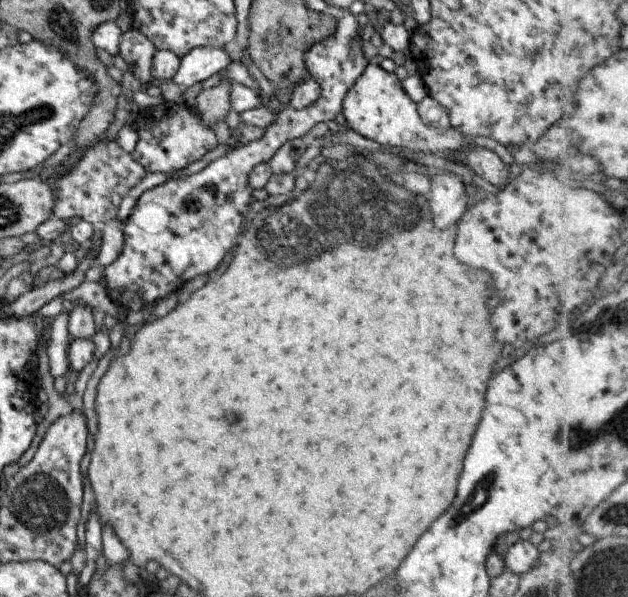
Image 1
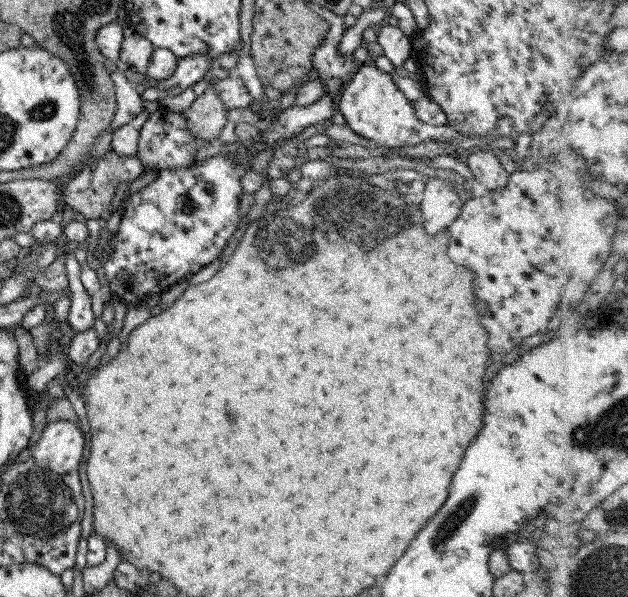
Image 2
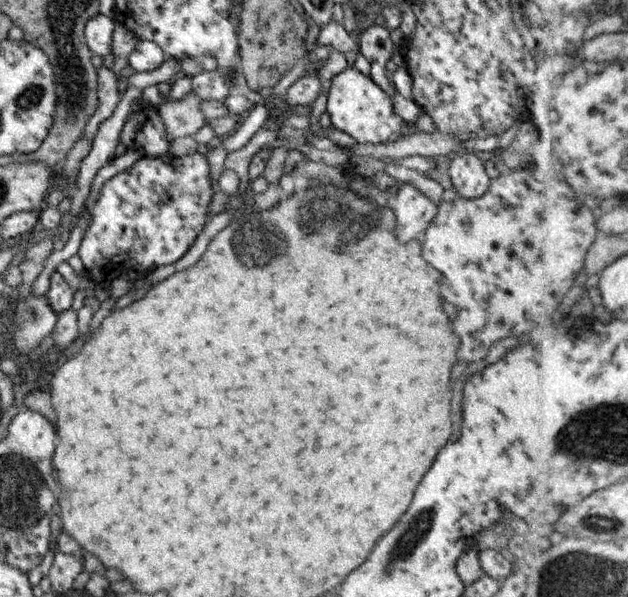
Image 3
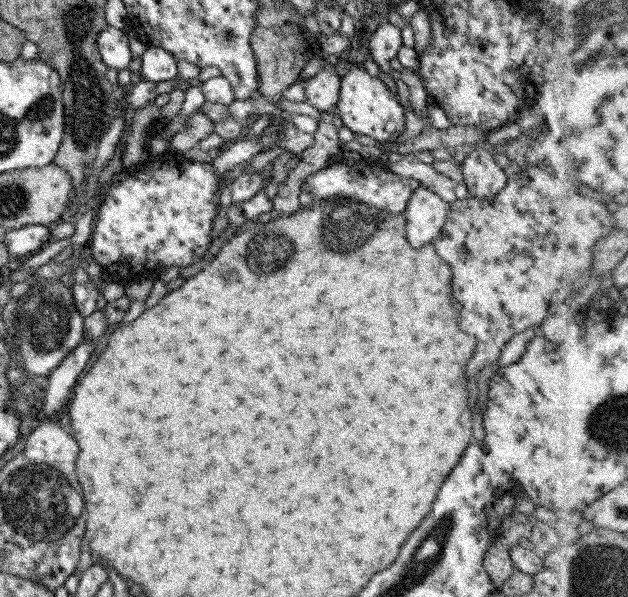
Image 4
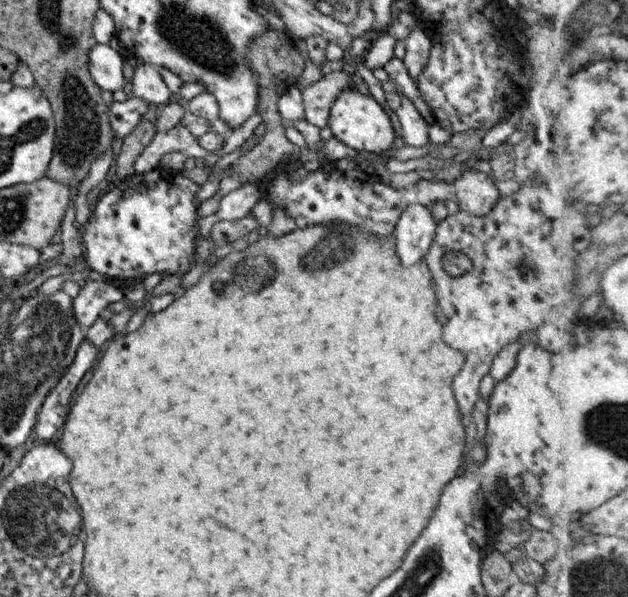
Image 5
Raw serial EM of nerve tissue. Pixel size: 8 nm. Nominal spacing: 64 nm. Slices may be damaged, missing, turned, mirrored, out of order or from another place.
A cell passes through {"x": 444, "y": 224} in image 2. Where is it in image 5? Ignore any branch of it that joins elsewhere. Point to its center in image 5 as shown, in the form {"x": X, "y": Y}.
{"x": 415, "y": 229}

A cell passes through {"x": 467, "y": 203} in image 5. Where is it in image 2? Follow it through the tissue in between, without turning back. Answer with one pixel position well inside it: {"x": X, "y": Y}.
{"x": 486, "y": 168}

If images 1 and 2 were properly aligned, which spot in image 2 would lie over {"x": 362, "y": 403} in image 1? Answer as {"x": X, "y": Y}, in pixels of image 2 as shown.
{"x": 362, "y": 403}

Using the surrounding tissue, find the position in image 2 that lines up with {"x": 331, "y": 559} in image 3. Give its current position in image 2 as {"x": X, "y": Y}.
{"x": 362, "y": 560}

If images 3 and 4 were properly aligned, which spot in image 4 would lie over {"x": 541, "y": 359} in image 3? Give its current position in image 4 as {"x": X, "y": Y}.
{"x": 565, "y": 353}

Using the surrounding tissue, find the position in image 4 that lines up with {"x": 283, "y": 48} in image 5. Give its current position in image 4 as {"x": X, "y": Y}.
{"x": 290, "y": 33}

